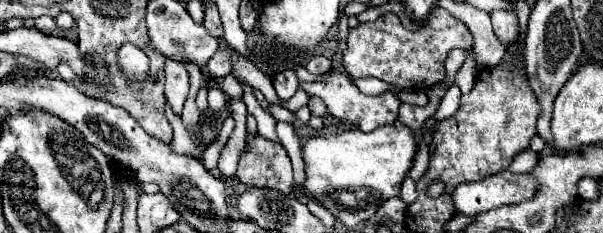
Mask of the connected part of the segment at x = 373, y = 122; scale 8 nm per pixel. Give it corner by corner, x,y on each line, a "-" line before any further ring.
330,71
330,79
328,83
300,83
300,87
308,93
308,95
316,95
324,101
324,105
328,107
328,111
338,117
338,119
346,119
350,123
354,123
356,127
360,127
362,131
372,131
384,125
390,125
398,119
398,107
400,101
394,93
380,93
380,95
364,95
358,91
358,87
352,83
352,79
346,73
336,73

